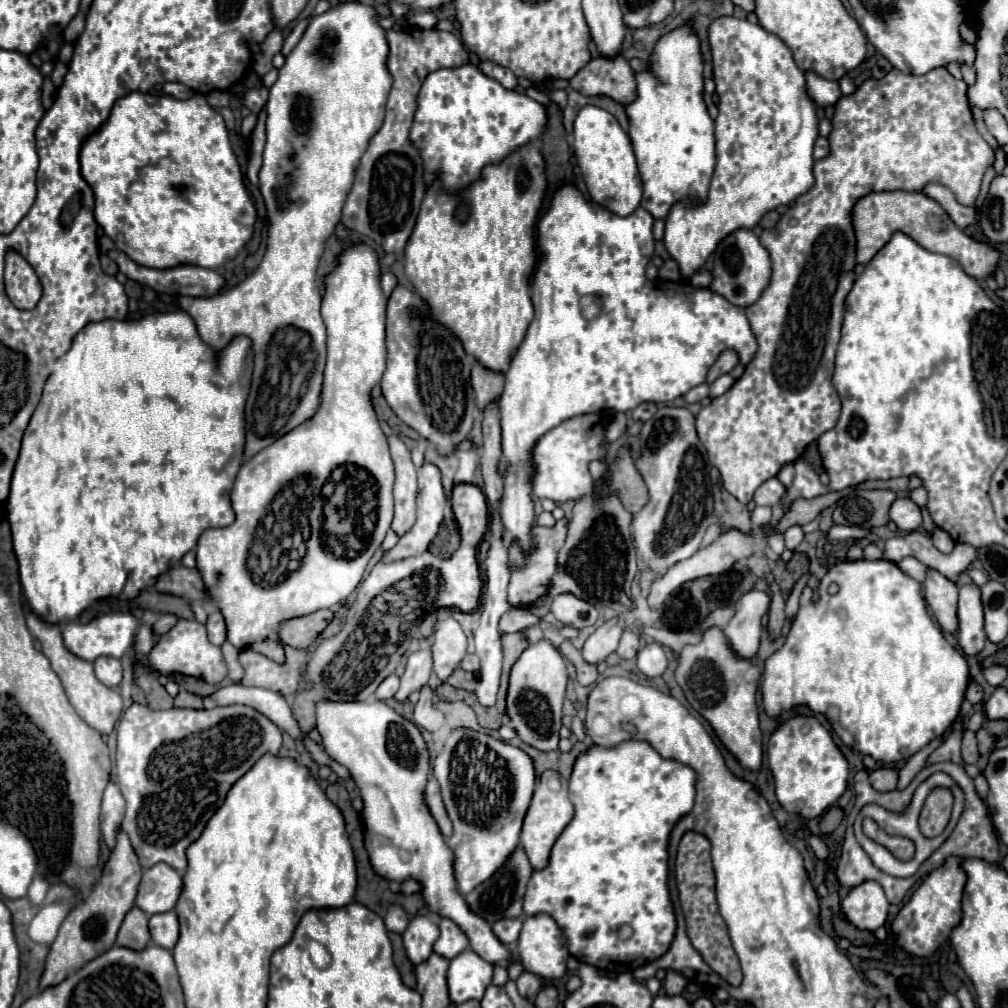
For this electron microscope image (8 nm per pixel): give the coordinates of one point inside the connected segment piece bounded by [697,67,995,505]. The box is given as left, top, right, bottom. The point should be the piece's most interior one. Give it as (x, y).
(901, 131)

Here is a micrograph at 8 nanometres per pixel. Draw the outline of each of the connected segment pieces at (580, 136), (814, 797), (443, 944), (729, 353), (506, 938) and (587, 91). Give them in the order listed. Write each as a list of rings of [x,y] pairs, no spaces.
[[[595,105],[583,107],[575,119],[573,149],[591,199],[611,213],[617,213],[621,217],[631,215],[641,203],[643,183],[637,171],[631,139],[621,129],[617,119],[609,111]]]
[[[797,715],[783,721],[769,739],[767,757],[775,777],[775,795],[783,809],[791,813],[799,813],[807,819],[819,817],[847,789],[849,763],[835,745],[831,733],[813,715]]]
[[[441,919],[439,929],[441,929],[441,937],[437,939],[433,949],[441,957],[453,959],[453,957],[457,957],[461,951],[465,951],[469,947],[467,935],[451,919]]]
[[[725,349],[725,351],[721,351],[721,355],[717,357],[717,361],[713,363],[713,367],[711,367],[709,375],[707,375],[707,383],[713,383],[719,375],[729,373],[737,363],[739,363],[739,357],[737,357],[737,353],[735,353],[733,349]]]
[[[503,919],[503,921],[495,921],[493,923],[493,933],[497,935],[497,939],[503,945],[511,945],[519,939],[521,933],[521,919]]]
[[[621,55],[613,59],[591,59],[569,81],[569,87],[583,95],[607,95],[621,105],[629,105],[637,99],[635,71]]]

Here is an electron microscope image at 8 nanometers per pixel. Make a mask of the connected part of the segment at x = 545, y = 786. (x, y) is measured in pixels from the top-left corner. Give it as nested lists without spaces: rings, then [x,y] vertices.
[[[545,771],[545,773],[541,773],[539,783],[535,787],[531,805],[529,805],[525,821],[523,821],[521,839],[519,839],[519,843],[523,845],[533,869],[543,869],[543,865],[547,865],[553,843],[563,833],[563,829],[569,825],[569,821],[573,819],[573,805],[569,801],[569,793],[567,793],[565,783],[567,781],[563,781],[559,771]]]

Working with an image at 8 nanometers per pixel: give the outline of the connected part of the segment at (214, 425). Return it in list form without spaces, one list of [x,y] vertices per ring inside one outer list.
[[[185,311],[151,313],[137,321],[105,319],[85,325],[75,335],[71,349],[55,363],[55,371],[49,375],[43,397],[23,435],[19,461],[15,465],[11,481],[11,493],[5,505],[13,533],[13,549],[19,563],[23,593],[33,613],[49,623],[65,623],[75,619],[97,599],[133,599],[141,589],[151,587],[161,573],[179,565],[181,557],[197,545],[197,539],[205,529],[227,527],[235,521],[235,511],[231,507],[231,489],[245,457],[245,401],[251,387],[251,375],[253,351],[249,337],[239,335],[231,343],[227,343],[227,347],[215,351],[201,341],[193,317]]]

